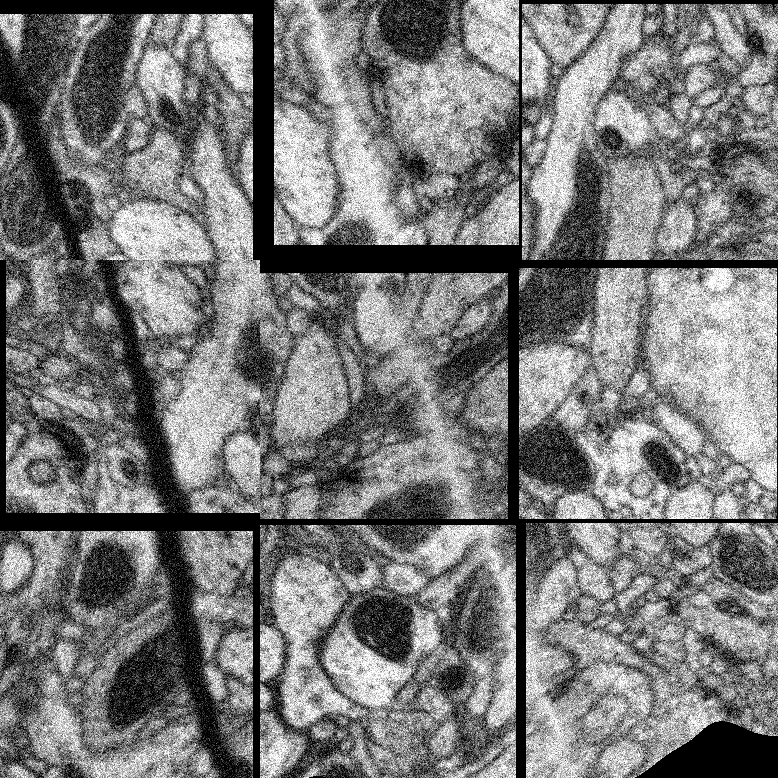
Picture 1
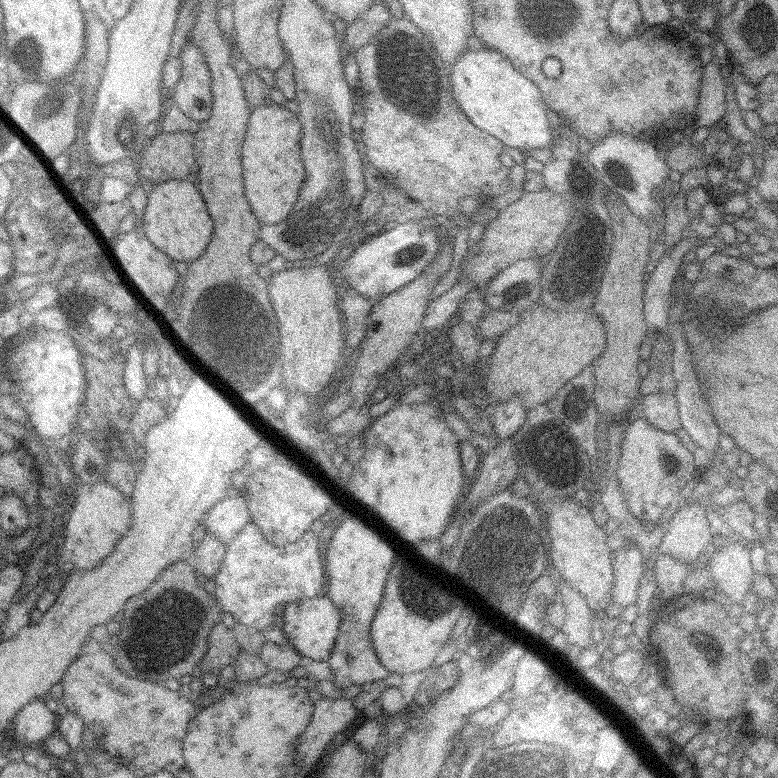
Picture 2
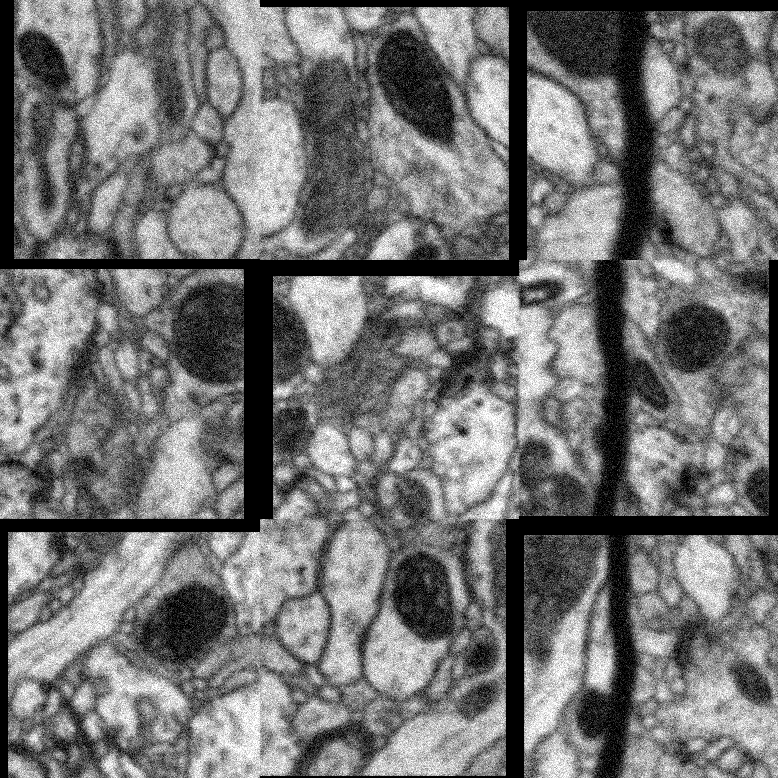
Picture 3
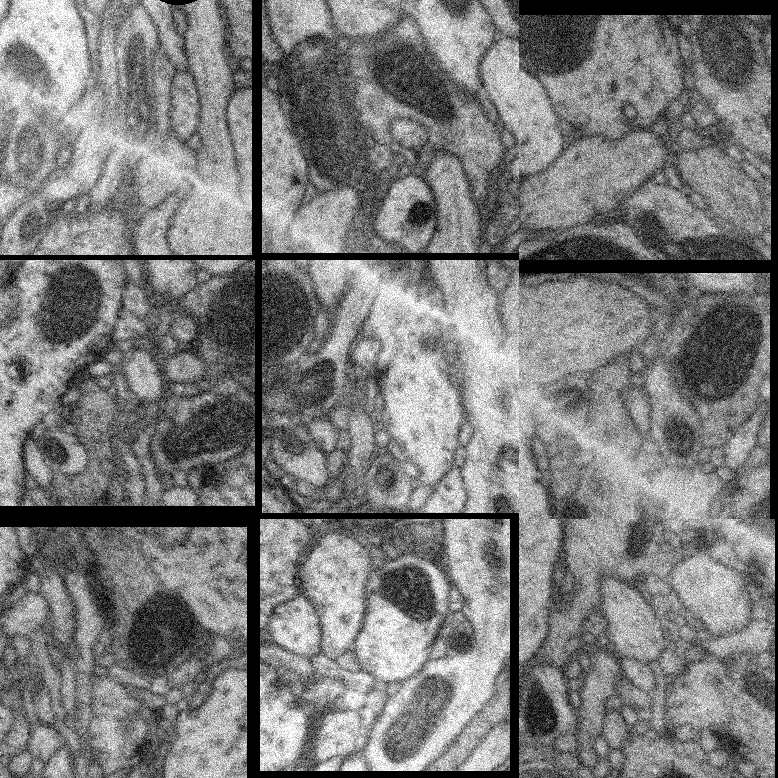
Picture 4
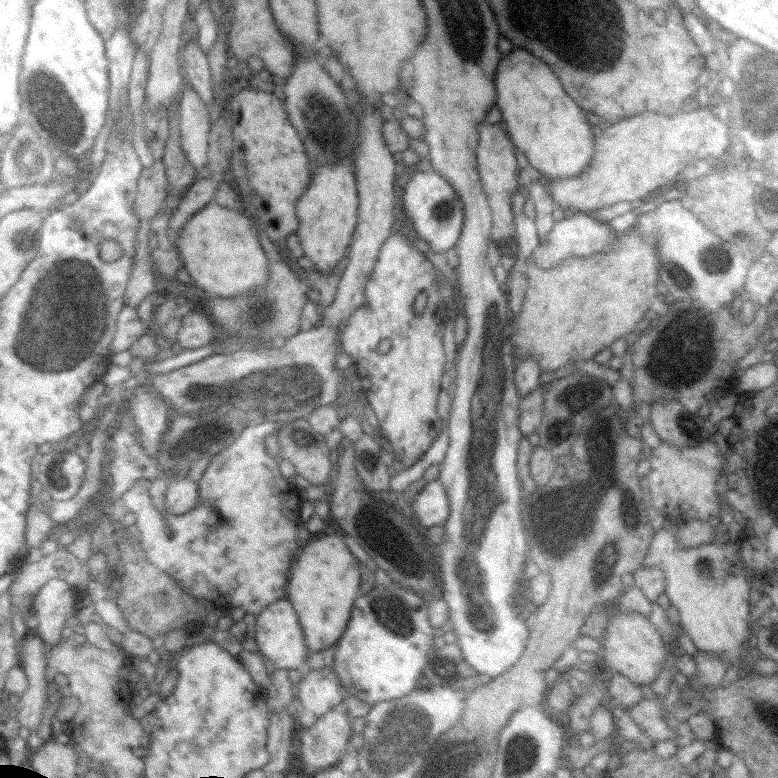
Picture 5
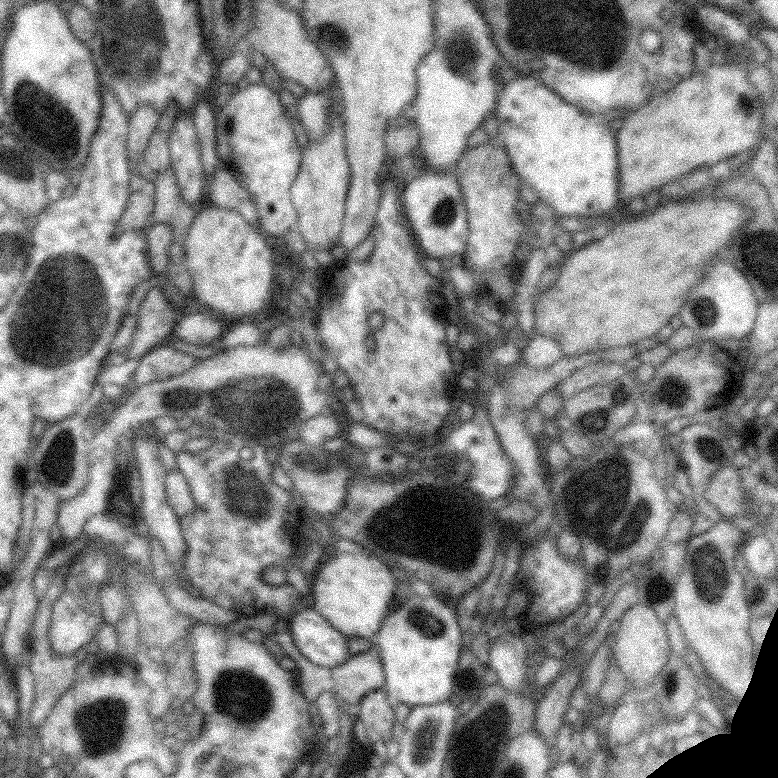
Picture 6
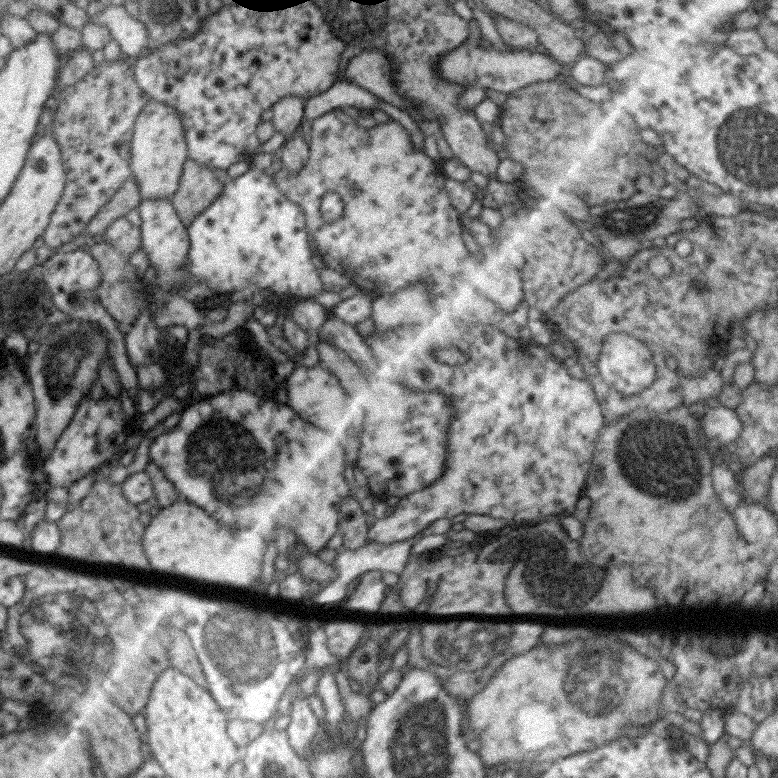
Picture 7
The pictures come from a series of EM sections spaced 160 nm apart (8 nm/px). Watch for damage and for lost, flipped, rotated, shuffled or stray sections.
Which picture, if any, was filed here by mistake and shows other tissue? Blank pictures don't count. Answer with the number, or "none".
7

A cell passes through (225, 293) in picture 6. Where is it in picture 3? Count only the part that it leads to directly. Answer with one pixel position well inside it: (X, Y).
(205, 227)

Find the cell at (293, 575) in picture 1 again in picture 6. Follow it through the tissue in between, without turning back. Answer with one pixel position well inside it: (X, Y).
(353, 593)

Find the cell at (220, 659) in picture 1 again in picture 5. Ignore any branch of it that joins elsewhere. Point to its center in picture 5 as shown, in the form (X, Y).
(279, 635)

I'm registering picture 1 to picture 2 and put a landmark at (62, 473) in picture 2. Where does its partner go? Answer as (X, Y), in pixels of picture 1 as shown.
(97, 465)

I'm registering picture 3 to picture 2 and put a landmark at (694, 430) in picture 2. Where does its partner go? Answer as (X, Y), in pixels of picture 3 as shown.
(674, 426)

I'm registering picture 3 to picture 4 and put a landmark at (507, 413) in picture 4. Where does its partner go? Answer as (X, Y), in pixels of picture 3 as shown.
(541, 403)

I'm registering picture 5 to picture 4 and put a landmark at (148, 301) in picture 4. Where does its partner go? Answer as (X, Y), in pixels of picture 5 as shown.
(150, 312)

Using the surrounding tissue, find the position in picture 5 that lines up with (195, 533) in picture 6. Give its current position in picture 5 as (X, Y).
(199, 521)

